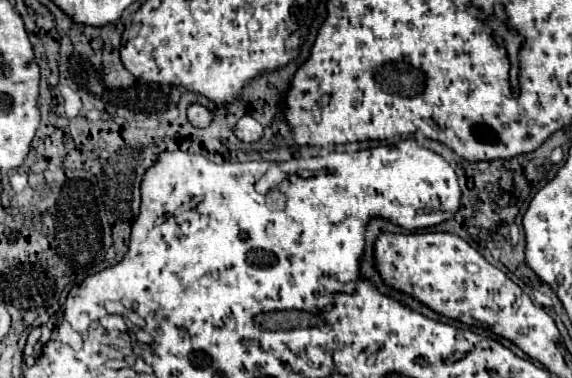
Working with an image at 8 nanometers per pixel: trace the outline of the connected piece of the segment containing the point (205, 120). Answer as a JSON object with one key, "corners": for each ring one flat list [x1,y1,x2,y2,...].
{"corners":[[190,104,188,106,188,122,196,128,206,128,210,126,214,120,214,114,210,108,202,106,202,104]]}

